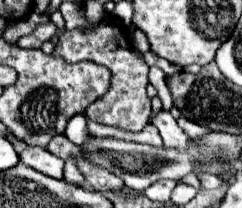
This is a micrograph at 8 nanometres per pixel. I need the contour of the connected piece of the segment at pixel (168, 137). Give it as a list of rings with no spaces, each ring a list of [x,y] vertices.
[[[160,110],[158,114],[152,116],[152,124],[158,128],[162,140],[164,140],[164,146],[170,146],[170,148],[186,148],[188,146],[188,136],[178,128],[176,120],[172,118],[172,114],[168,110]]]

